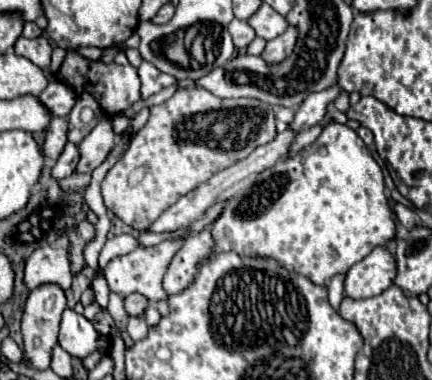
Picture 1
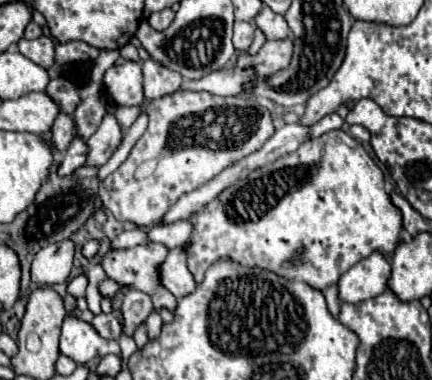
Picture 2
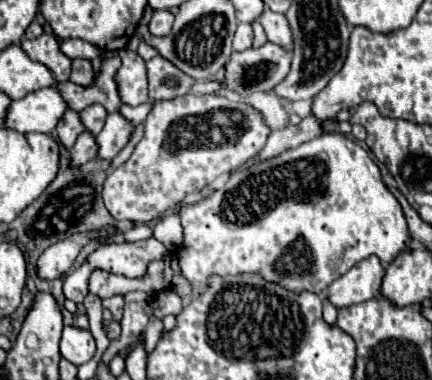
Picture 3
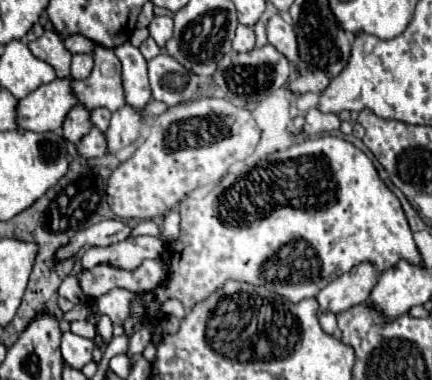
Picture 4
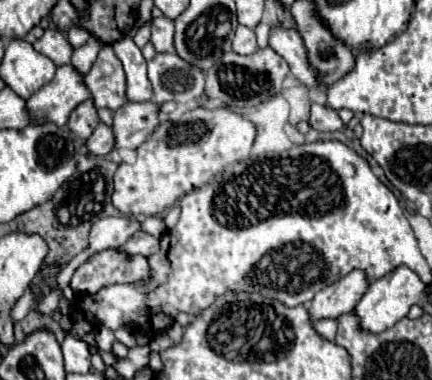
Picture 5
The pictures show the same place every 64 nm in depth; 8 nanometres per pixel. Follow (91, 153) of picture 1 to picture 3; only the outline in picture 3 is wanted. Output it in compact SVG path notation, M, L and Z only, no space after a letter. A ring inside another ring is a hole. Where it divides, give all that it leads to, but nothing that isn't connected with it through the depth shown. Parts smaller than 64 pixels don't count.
M114 112L106 118L106 124L102 128L102 132L96 136L98 140L98 156L112 160L130 140L132 136L132 124L128 118L124 118L120 112Z

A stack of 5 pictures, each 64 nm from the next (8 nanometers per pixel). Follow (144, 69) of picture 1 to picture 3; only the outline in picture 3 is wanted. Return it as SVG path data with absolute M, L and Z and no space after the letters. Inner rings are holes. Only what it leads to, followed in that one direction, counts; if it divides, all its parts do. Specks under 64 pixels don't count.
M156 56L146 62L148 68L148 90L152 100L174 100L176 96L186 96L192 90L192 76L180 72L170 60Z

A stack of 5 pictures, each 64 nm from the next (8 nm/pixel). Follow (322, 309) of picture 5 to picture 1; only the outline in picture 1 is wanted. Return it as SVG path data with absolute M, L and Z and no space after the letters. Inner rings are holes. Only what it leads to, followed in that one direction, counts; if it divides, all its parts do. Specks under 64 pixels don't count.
M374 248L364 260L354 264L344 280L344 296L352 300L372 298L392 286L396 262L388 248Z

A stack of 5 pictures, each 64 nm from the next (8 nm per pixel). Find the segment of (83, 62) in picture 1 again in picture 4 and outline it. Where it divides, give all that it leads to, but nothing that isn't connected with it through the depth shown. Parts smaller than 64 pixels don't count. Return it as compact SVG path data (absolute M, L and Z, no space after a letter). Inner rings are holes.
M124 42L114 48L120 62L122 62L122 80L124 80L124 94L126 104L142 108L152 100L152 92L148 86L146 76L146 60L142 52L132 46L130 42Z

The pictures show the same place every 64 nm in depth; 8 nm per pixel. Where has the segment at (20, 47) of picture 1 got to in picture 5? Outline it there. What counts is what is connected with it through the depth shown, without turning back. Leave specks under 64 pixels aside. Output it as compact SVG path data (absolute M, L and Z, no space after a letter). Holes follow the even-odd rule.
M48 28L44 32L44 36L40 40L36 40L34 48L48 56L56 66L62 66L62 64L70 64L70 58L72 58L72 44L68 44L68 38L64 32L60 32L58 28Z

